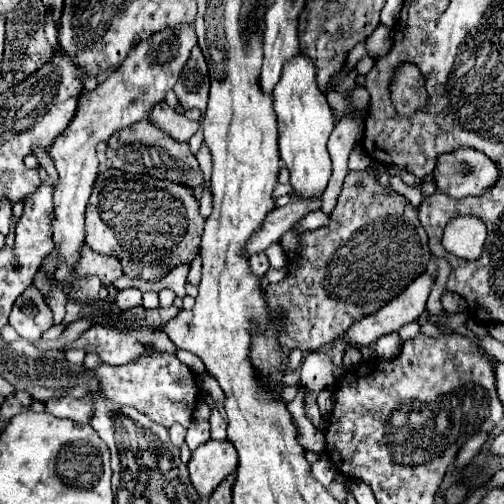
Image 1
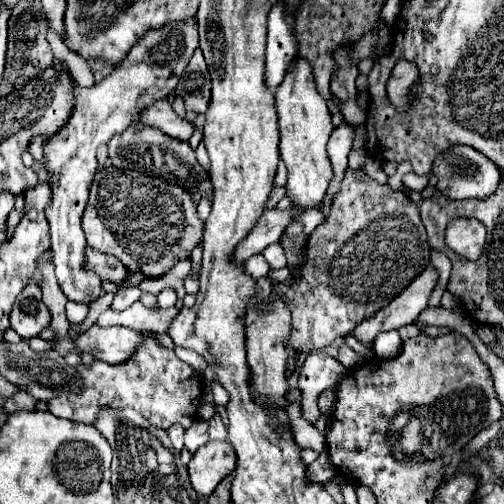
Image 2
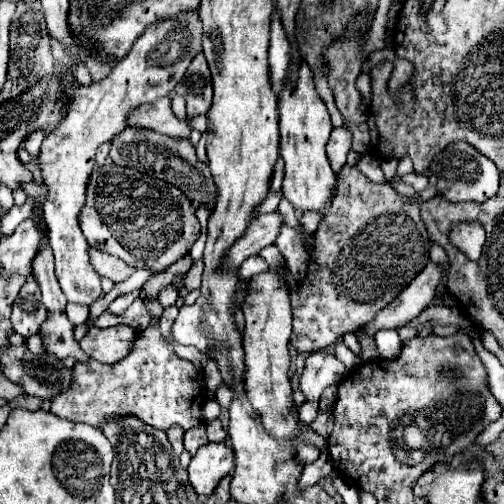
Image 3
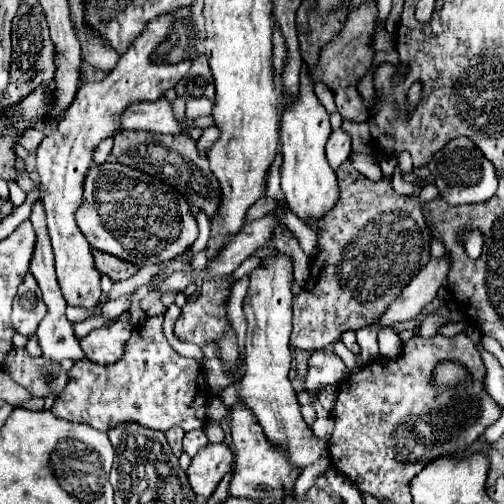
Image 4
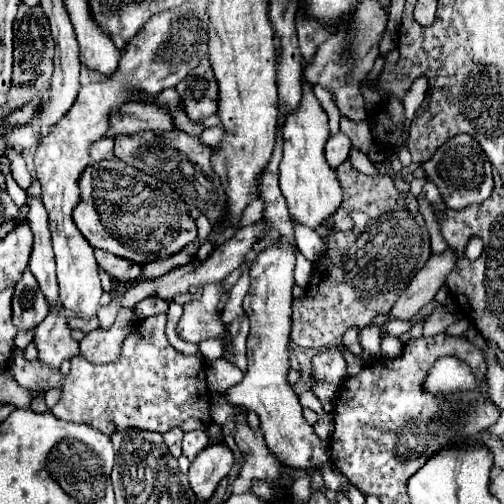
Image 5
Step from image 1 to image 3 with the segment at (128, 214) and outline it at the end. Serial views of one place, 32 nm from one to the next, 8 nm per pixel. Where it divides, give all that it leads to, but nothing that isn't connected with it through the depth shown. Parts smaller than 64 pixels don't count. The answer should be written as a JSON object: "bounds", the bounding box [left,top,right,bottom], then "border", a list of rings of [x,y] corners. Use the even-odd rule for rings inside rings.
{"bounds":[80,164,200,272],"border":[[[116,164],[98,166],[98,170],[92,172],[84,212],[80,214],[80,226],[92,248],[112,254],[134,268],[138,268],[138,264],[142,262],[144,268],[150,268],[154,272],[162,272],[176,260],[184,258],[200,236],[200,222],[196,218],[196,210],[190,198],[180,188],[130,168],[116,168]]]}

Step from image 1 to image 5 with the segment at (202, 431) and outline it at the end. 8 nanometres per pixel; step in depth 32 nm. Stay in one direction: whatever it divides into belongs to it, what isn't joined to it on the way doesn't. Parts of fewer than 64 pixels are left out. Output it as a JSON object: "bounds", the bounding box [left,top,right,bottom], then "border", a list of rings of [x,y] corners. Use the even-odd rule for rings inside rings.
{"bounds":[182,430,210,460],"border":[[[200,430],[186,432],[186,434],[184,434],[184,440],[182,440],[182,452],[184,452],[190,460],[194,460],[196,454],[208,446],[208,442],[210,442],[210,440],[208,440],[206,432],[200,432]]]}

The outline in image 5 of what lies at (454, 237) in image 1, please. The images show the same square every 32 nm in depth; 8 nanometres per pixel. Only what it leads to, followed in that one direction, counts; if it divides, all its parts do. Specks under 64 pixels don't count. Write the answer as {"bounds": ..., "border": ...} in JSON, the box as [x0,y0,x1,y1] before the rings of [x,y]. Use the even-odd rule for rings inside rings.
{"bounds":[464,236,484,260],"border":[[[473,236],[464,249],[465,256],[468,256],[470,260],[476,260],[480,256],[480,252],[483,252],[484,244],[481,238]]]}

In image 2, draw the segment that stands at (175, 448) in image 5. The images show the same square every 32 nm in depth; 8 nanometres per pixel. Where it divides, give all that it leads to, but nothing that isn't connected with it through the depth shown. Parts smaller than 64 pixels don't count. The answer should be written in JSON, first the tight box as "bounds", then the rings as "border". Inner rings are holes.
{"bounds":[168,424,184,452],"border":[[[174,424],[172,428],[168,428],[168,436],[170,436],[174,448],[180,452],[184,448],[184,428],[180,424]]]}

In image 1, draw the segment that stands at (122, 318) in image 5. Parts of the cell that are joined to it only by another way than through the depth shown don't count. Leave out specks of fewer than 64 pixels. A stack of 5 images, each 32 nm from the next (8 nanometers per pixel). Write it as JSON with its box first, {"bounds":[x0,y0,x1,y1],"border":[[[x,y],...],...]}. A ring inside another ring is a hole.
{"bounds":[76,328,176,366],"border":[[[88,328],[76,342],[76,348],[98,350],[102,360],[112,366],[130,364],[138,360],[144,352],[168,352],[174,354],[176,346],[164,332],[138,330],[138,332],[116,332],[114,328]]]}

